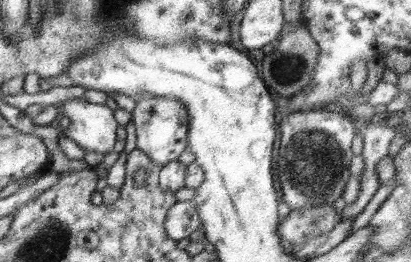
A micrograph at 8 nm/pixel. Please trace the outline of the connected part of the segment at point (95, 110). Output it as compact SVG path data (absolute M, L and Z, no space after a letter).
M83 98L67 99L61 103L63 107L59 113L64 114L65 122L60 127L66 131L65 136L85 152L107 155L113 151L119 124L111 108Z

